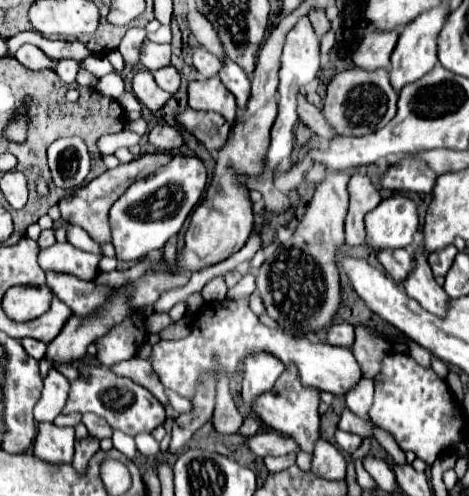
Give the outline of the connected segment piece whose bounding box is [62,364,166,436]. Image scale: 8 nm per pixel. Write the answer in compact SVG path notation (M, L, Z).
M90 364L90 366L78 366L78 368L88 378L72 382L70 396L62 414L94 412L98 416L104 416L112 428L118 428L130 436L136 436L140 432L152 432L156 426L164 424L164 418L166 418L164 406L160 404L160 400L156 400L156 396L152 396L140 384L112 374L108 366Z

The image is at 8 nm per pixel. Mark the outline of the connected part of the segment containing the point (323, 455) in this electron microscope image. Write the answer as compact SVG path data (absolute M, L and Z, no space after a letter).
M318 438L314 444L314 462L312 472L322 474L330 480L344 480L346 478L346 458L344 454L324 438Z

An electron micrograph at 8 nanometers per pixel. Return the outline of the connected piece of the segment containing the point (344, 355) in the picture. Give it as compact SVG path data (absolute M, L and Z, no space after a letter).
M226 298L222 302L210 302L210 306L202 308L196 314L190 336L182 340L174 340L174 342L160 340L152 348L150 362L166 388L178 392L184 398L192 398L194 388L204 370L220 378L218 368L214 364L214 356L218 356L218 362L226 370L226 374L232 376L238 364L244 360L244 356L248 356L250 352L260 352L260 350L272 352L284 364L296 364L302 384L316 386L324 392L332 392L334 396L346 394L364 378L360 364L356 362L354 354L348 348L340 348L332 344L314 344L308 338L294 338L278 328L262 326L258 316L248 308L246 298L242 300Z

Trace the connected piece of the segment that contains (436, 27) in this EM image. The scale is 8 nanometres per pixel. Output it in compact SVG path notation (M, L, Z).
M438 6L432 8L424 14L420 14L414 22L410 22L408 26L404 26L404 30L400 32L398 44L392 52L390 58L390 84L396 92L400 92L400 88L404 88L404 84L412 84L412 80L420 80L420 76L428 74L436 64L436 36L440 32L440 28L444 26L448 18L448 6Z

